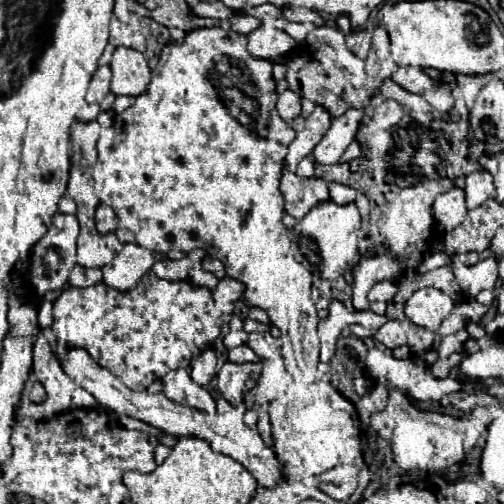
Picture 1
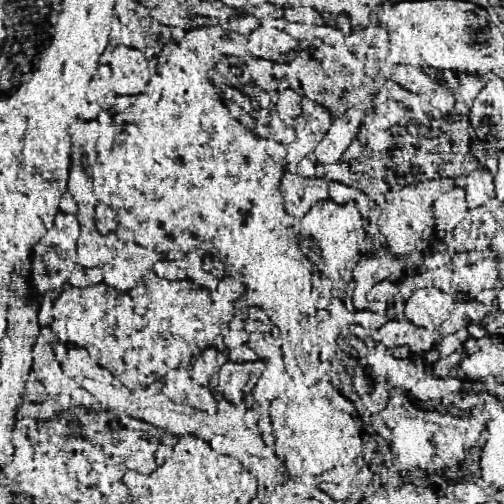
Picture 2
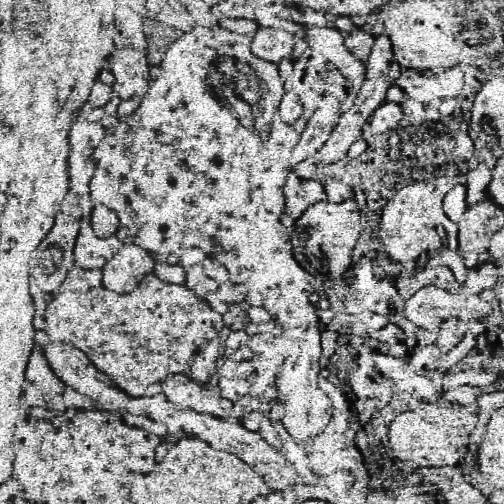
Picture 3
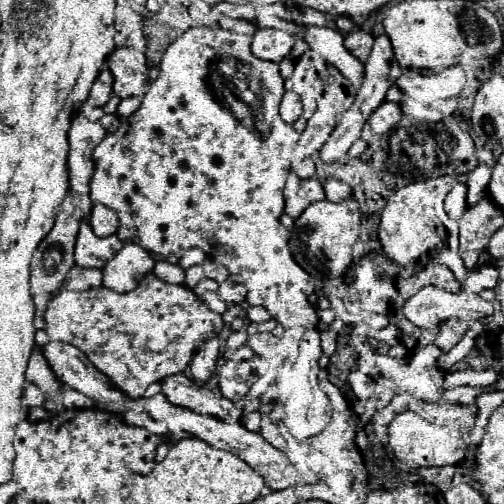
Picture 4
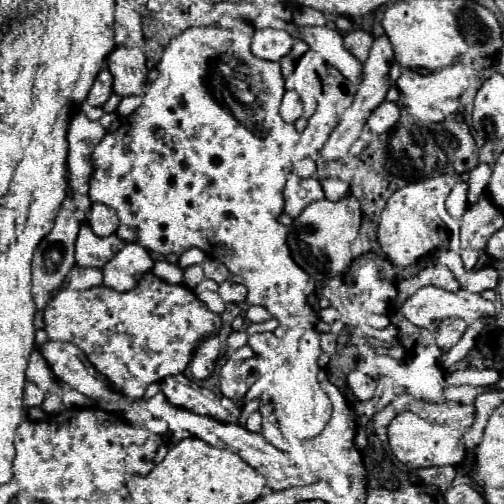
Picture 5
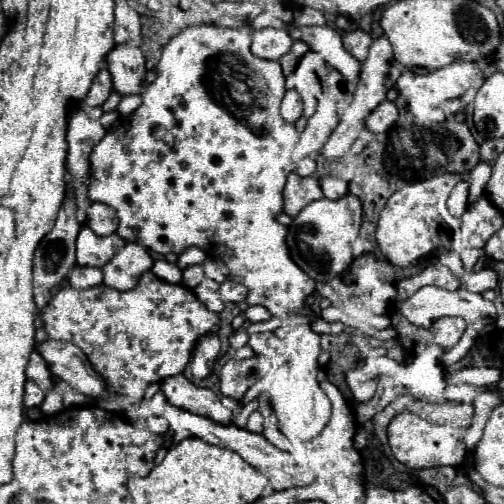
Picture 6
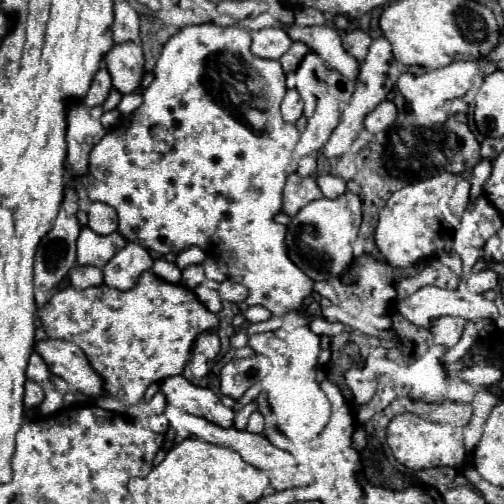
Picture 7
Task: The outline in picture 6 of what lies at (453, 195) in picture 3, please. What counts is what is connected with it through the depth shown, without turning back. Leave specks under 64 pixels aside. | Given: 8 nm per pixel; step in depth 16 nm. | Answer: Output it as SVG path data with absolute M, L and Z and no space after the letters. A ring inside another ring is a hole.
M458 180L454 192L452 192L450 200L448 200L448 208L450 208L450 212L454 216L462 216L462 212L466 210L466 206L470 202L468 194L470 194L470 184L466 180Z

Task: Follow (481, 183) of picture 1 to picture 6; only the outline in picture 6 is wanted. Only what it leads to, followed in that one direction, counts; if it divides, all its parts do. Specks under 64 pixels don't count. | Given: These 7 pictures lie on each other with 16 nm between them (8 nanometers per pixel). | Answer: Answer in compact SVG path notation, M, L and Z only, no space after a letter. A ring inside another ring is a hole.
M478 162L476 168L472 170L472 178L470 178L470 200L476 200L478 196L484 194L484 184L490 178L490 164L488 162Z

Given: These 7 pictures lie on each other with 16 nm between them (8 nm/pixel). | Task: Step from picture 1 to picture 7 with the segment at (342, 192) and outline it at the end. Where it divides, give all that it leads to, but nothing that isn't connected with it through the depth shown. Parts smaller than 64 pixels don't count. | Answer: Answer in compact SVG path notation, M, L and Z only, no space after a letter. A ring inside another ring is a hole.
M316 174L314 180L316 180L316 186L320 188L322 196L328 196L328 198L338 196L340 192L346 190L344 180L342 180L340 176L332 176L332 174Z

